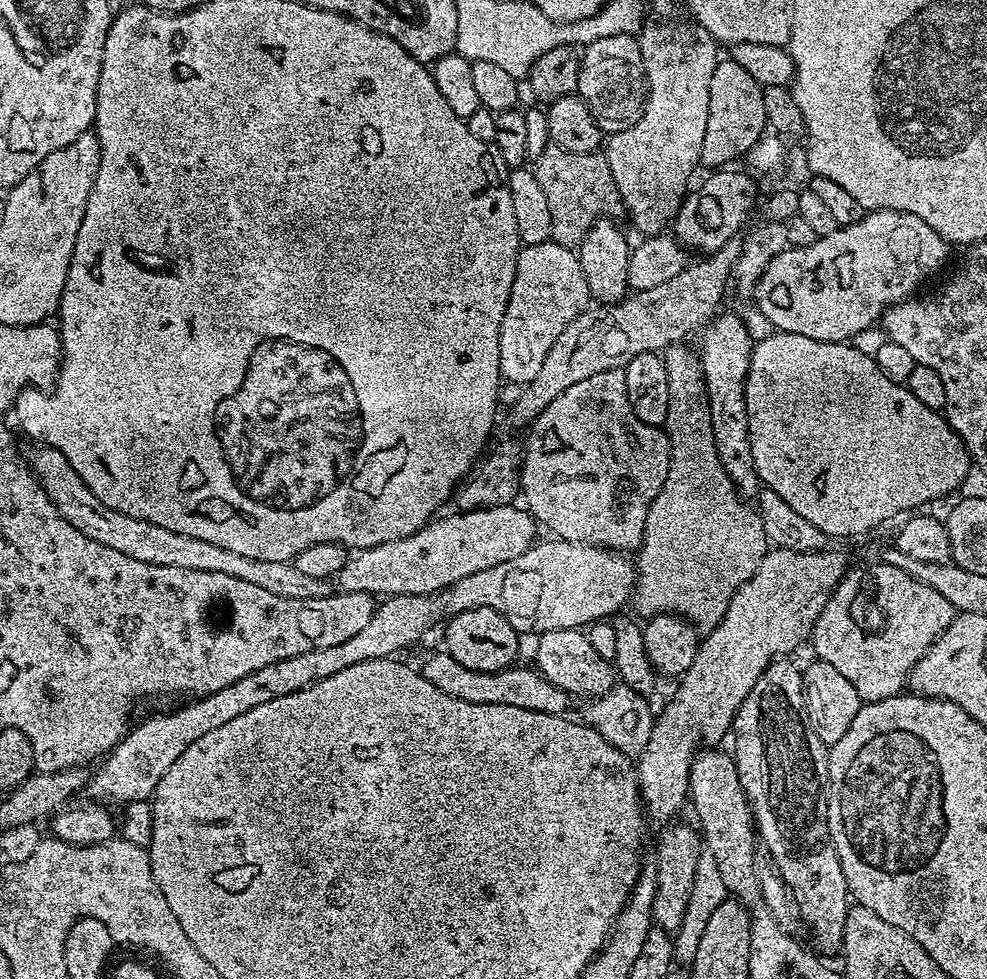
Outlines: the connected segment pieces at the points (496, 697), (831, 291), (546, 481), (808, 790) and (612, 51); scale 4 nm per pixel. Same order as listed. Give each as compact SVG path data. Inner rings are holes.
M446 650L439 651L430 653L425 658L424 665L419 665L418 670L426 678L426 682L434 682L434 686L438 686L442 694L450 694L454 698L462 698L475 704L522 706L522 710L534 710L551 716L563 716L569 711L569 692L554 686L554 682L550 682L535 667L513 666L503 668L501 672L470 670L470 666L462 666L462 662L458 662Z
M877 208L875 210L865 211L864 216L857 224L845 224L838 226L830 234L825 236L817 236L812 244L802 246L801 248L787 247L784 251L779 252L766 266L766 270L760 275L760 281L756 284L754 293L755 307L760 308L761 312L766 314L773 322L775 331L789 332L790 334L802 334L806 338L814 338L822 342L830 342L831 344L839 344L841 342L851 341L851 336L856 336L859 332L864 332L872 323L879 321L884 315L885 308L891 308L900 300L907 300L909 296L917 291L916 288L923 282L927 276L932 276L944 264L944 259L948 256L949 241L942 239L934 229L926 226L926 222L922 222L922 218L918 218L909 212L895 212L889 208Z
M607 368L598 374L590 374L588 378L582 378L580 382L574 382L572 386L562 390L548 406L536 415L527 432L528 441L524 440L522 444L523 460L519 469L519 484L522 500L525 500L523 503L535 520L543 527L545 524L552 531L549 533L553 537L562 540L569 540L575 544L589 544L595 548L611 550L612 552L635 553L644 540L646 514L650 514L650 506L654 502L654 498L658 498L658 490L662 490L662 482L666 482L672 447L668 441L668 433L663 427L642 422L638 418L638 414L634 414L634 410L630 406L630 398L626 394L626 378L623 371L618 368Z
M777 658L768 664L764 673L758 678L758 682L754 682L754 686L742 702L741 708L737 710L730 732L731 735L736 735L736 750L734 749L736 770L741 790L744 792L746 800L750 802L751 816L755 831L758 833L759 843L761 845L764 843L765 850L772 855L773 861L771 860L771 863L774 865L776 873L784 879L784 885L788 887L788 894L791 896L795 911L798 913L798 920L800 916L801 922L808 927L813 942L824 952L839 953L844 947L844 923L850 907L850 893L846 878L842 874L842 866L836 848L832 844L832 835L828 832L828 793L826 789L828 787L829 749L818 738L818 734L814 734L808 721L808 711L804 705L804 673L801 665L796 665L792 658Z
M627 32L599 36L583 45L581 52L584 53L580 56L580 73L574 76L574 88L597 121L613 120L620 126L641 115L646 93L645 56L640 53L637 37Z

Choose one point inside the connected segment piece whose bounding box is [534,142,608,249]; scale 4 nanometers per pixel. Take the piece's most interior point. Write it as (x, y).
(564, 176)

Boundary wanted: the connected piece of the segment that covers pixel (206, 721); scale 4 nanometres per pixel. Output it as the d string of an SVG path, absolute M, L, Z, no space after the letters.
M290 658L270 662L270 666L262 666L262 670L254 670L254 674L246 674L246 678L238 678L238 682L231 683L229 687L223 690L189 701L188 705L170 712L166 716L156 716L144 721L137 727L135 725L120 740L118 746L113 748L103 759L103 762L99 765L99 767L101 766L100 770L98 772L96 770L91 775L90 781L84 789L85 797L95 803L111 804L110 802L114 802L120 804L120 806L151 799L155 795L158 782L165 776L166 770L181 756L186 747L202 738L203 734L208 734L210 730L224 726L231 719L238 718L239 715L262 705L263 702L273 701L274 698L285 697L286 694L296 693L298 690L306 688L307 681L300 680L300 675L304 672L304 668L300 664L303 663L299 659L291 660Z

